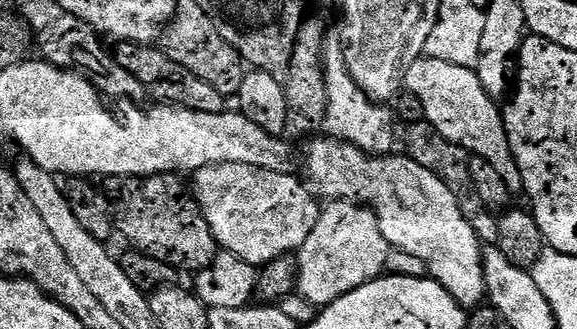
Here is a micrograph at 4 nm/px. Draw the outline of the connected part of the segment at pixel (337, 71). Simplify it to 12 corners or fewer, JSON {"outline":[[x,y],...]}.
{"outline":[[327,39],[325,131],[370,156],[395,151],[396,116],[356,86]]}

